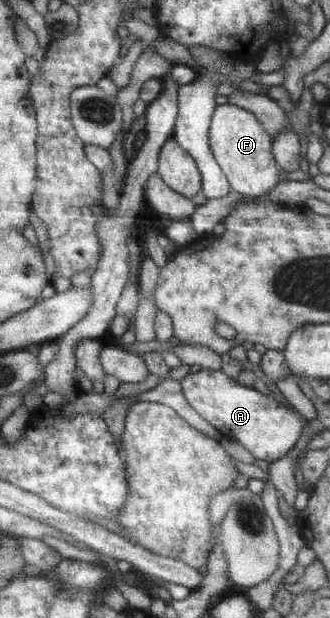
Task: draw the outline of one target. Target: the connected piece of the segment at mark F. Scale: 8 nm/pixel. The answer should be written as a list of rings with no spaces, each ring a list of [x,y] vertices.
[[[230,104],[217,105],[210,116],[207,135],[214,160],[231,191],[258,198],[278,184],[279,167],[270,153],[271,138],[248,110]]]

